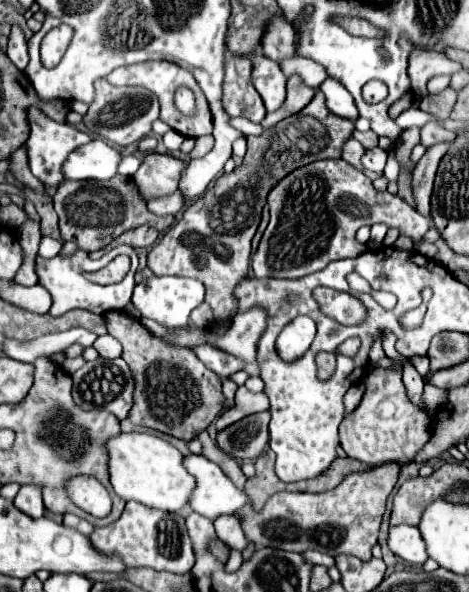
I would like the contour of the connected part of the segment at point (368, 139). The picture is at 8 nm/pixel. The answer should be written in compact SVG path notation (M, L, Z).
M372 130L366 132L354 131L353 137L357 139L365 149L378 146L379 137Z

